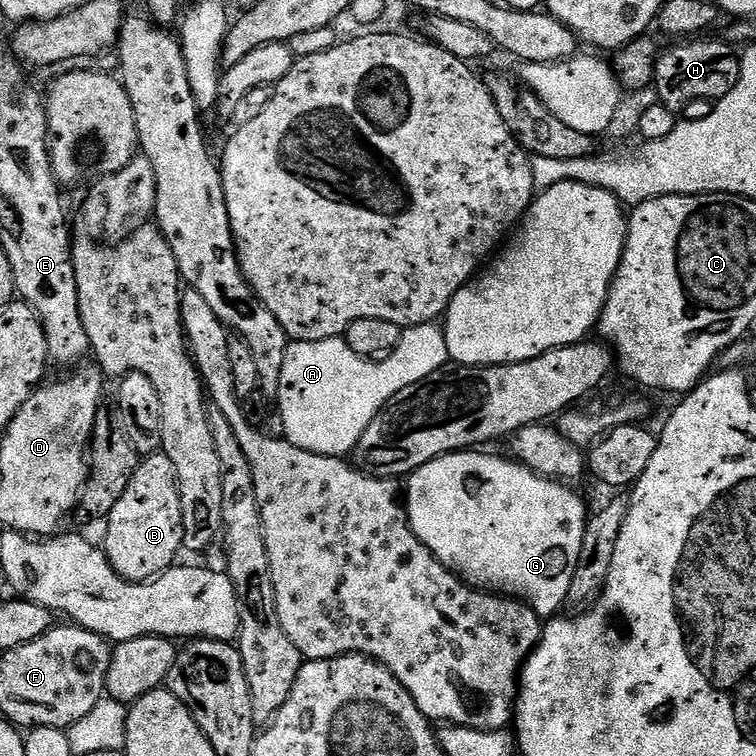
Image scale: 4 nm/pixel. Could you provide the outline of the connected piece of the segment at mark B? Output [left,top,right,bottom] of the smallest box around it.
[102,450,184,582]

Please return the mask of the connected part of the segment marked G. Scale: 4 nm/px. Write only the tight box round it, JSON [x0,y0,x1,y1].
[407,450,590,618]

